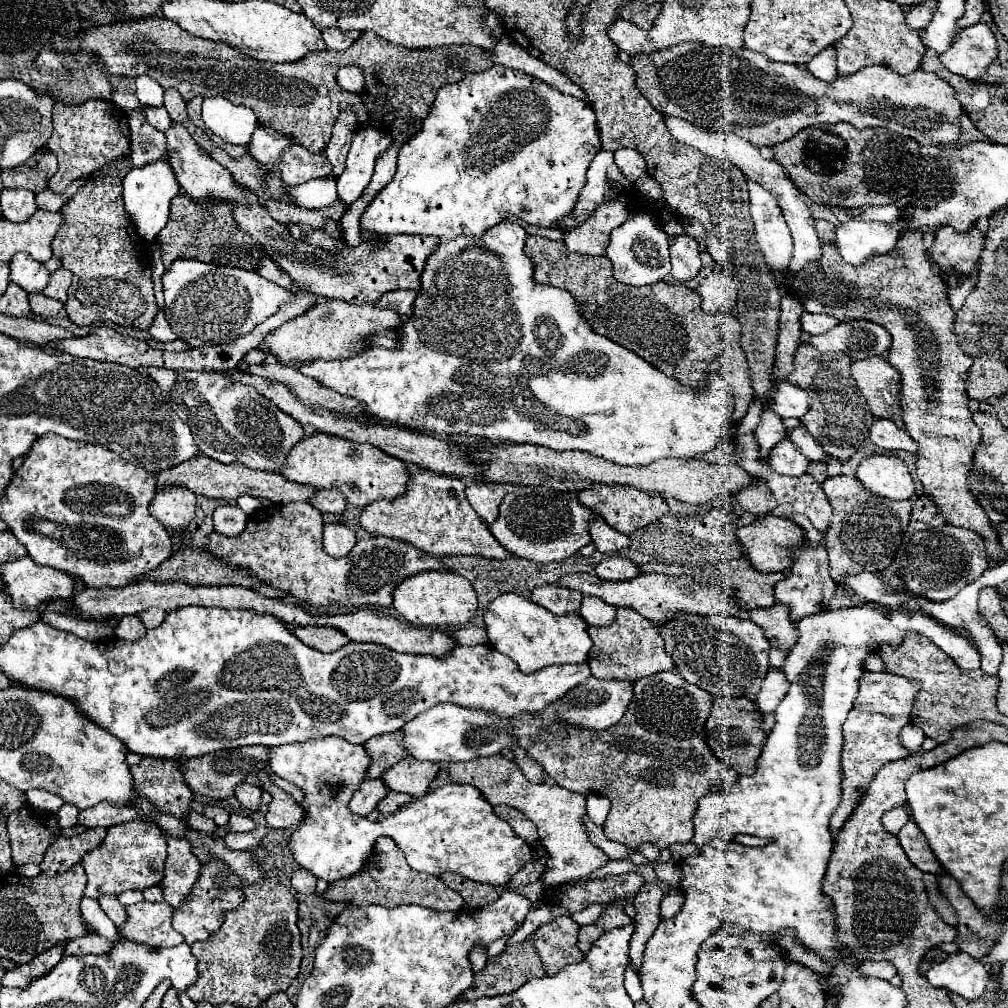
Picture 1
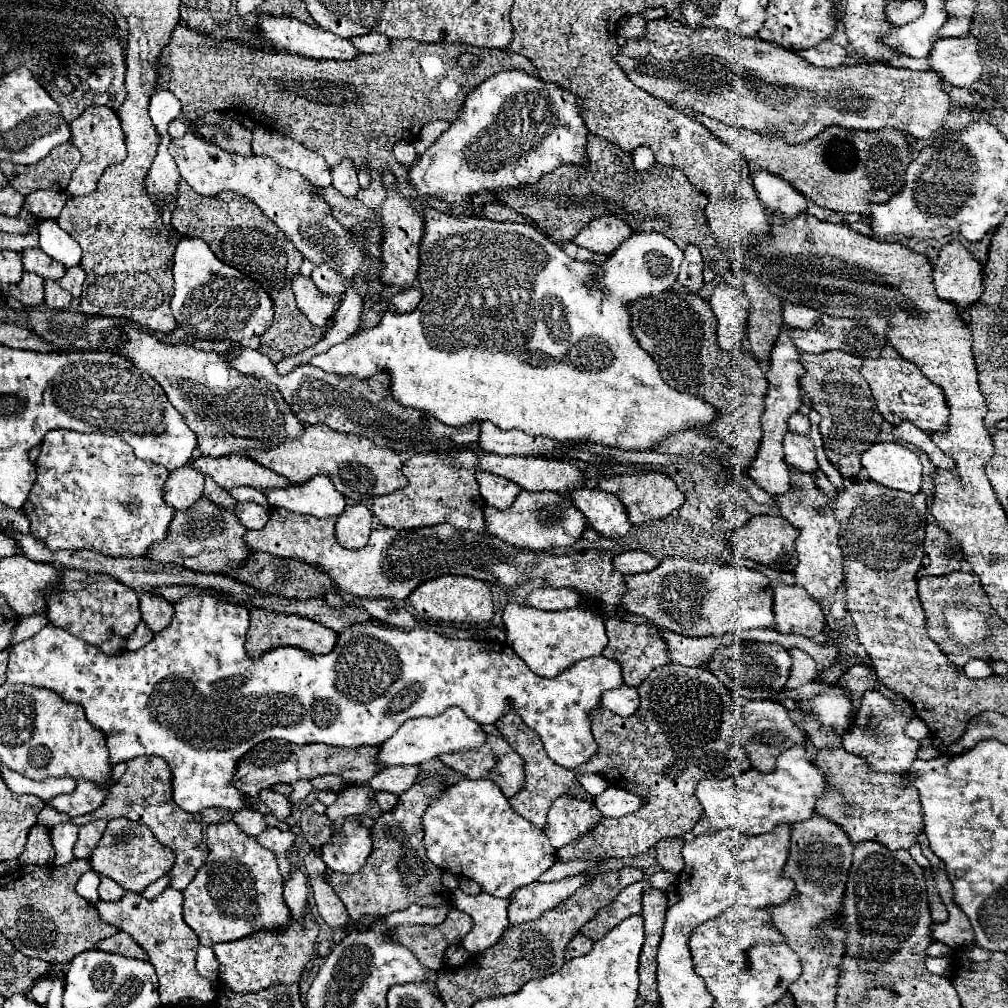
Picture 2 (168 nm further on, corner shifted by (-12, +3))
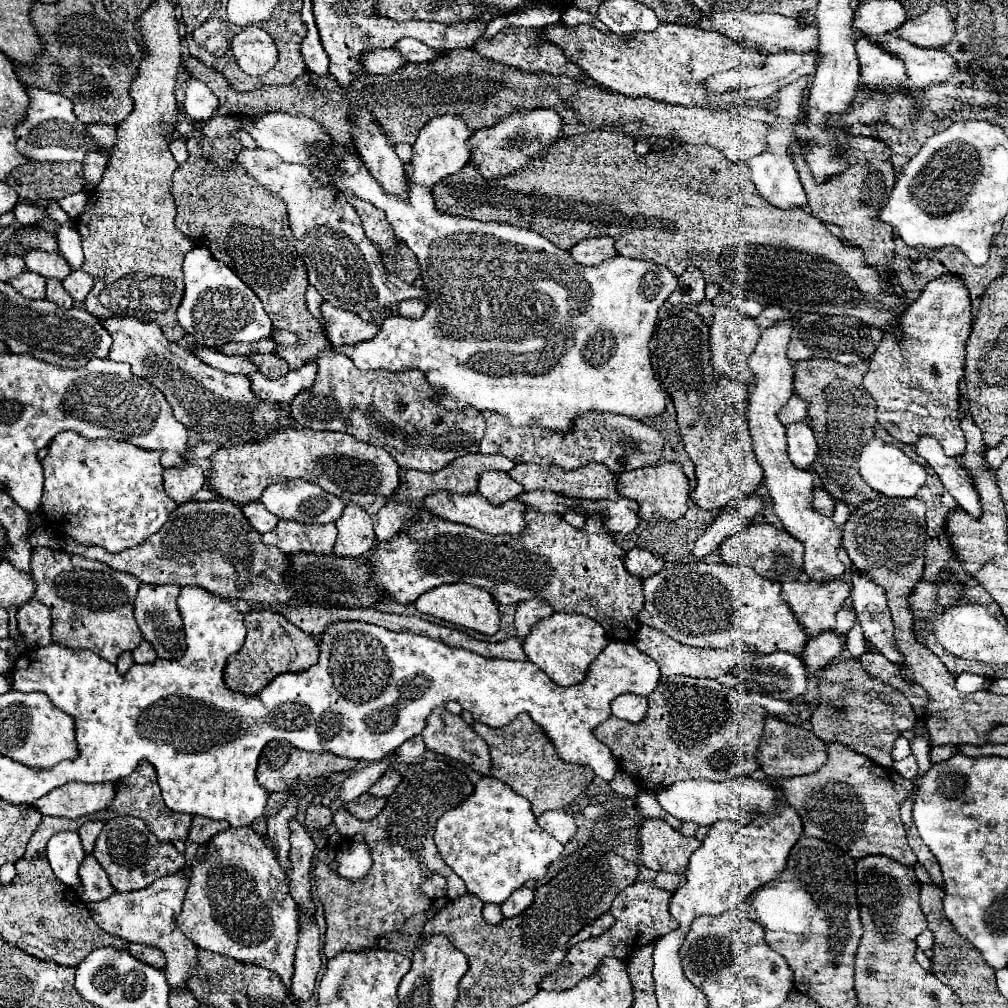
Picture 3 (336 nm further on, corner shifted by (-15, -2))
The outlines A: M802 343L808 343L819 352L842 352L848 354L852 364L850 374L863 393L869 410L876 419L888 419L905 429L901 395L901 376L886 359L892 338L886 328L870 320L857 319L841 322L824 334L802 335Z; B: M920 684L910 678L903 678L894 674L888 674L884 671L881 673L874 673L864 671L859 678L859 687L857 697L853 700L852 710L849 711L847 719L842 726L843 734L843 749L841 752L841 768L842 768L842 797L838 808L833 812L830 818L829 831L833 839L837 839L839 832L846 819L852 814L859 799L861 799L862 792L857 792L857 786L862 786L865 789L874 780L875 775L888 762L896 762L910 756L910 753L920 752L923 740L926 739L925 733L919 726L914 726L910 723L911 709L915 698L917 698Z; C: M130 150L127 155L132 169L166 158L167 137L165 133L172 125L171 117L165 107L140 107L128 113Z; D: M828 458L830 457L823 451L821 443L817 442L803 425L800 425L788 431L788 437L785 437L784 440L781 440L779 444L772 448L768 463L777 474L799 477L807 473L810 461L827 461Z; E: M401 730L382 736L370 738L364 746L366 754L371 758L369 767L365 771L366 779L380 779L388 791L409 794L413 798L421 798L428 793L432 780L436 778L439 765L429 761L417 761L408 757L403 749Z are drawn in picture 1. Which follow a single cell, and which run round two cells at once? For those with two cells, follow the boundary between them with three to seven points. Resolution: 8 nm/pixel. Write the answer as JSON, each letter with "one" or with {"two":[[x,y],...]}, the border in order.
{"A":{"two":[[885,357],[873,355],[852,361]]},"B":{"two":[[909,723],[899,733],[899,741],[909,753]]},"C":{"two":[[144,107],[143,113],[145,118],[163,133]]},"D":{"two":[[789,437],[794,445],[810,460]]},"E":{"two":[[407,757],[402,757],[391,765],[380,778]]}}

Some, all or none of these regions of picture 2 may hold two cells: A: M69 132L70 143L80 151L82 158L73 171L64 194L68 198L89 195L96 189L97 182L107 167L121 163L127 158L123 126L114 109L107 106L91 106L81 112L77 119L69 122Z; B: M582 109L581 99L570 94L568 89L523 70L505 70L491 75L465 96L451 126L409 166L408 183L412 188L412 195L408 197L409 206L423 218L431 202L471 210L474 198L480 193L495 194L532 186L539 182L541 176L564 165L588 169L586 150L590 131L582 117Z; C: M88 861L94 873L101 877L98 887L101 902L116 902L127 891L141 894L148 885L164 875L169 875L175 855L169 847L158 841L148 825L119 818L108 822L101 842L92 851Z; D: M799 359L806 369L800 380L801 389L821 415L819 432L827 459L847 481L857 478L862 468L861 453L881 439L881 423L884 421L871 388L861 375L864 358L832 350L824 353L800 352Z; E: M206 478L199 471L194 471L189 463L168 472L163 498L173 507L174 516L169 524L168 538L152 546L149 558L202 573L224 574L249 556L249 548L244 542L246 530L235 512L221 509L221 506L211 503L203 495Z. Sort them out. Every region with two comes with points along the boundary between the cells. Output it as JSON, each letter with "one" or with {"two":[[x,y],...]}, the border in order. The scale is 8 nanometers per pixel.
{"A":"one","B":"one","C":{"two":[[101,877],[110,878],[127,890]]},"D":"one","E":{"two":[[204,496],[199,498],[187,510],[174,512]]}}

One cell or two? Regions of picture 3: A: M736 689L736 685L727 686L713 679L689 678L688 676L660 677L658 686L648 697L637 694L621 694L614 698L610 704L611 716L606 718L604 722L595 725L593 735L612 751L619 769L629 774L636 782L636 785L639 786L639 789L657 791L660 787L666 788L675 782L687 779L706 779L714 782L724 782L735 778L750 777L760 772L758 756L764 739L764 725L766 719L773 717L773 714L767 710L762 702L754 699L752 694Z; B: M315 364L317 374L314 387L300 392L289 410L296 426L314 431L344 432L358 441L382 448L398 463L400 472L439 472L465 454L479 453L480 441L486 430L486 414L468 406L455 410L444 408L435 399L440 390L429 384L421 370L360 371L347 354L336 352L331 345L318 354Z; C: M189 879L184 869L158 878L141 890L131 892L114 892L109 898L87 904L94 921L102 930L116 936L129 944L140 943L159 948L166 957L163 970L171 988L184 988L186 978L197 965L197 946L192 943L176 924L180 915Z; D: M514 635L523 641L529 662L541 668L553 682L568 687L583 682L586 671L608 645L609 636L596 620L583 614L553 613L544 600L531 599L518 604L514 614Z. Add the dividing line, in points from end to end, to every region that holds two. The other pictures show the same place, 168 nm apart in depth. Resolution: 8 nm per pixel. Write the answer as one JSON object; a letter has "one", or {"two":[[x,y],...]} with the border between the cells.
{"A":{"two":[[647,697],[646,715],[637,723],[621,720],[611,715]]},"B":"one","C":"one","D":{"two":[[553,613],[538,622],[522,640]]}}

